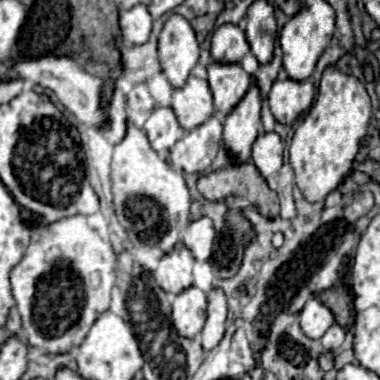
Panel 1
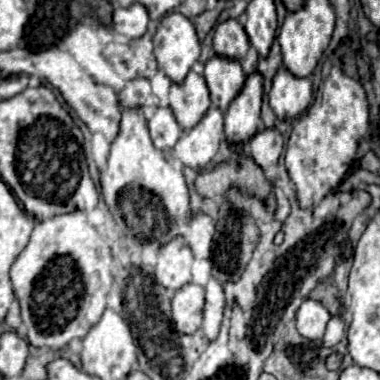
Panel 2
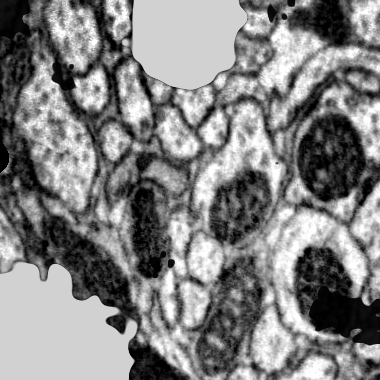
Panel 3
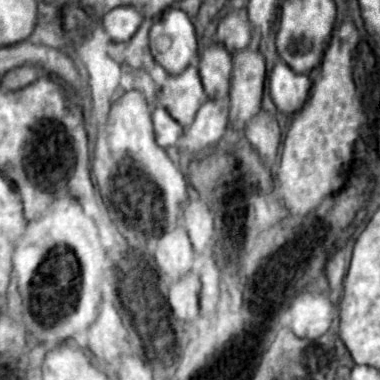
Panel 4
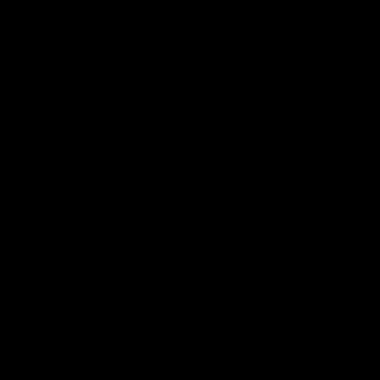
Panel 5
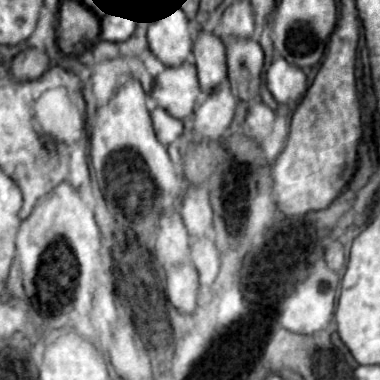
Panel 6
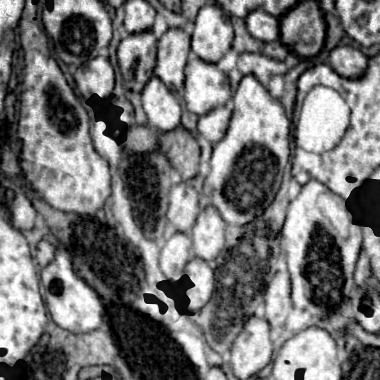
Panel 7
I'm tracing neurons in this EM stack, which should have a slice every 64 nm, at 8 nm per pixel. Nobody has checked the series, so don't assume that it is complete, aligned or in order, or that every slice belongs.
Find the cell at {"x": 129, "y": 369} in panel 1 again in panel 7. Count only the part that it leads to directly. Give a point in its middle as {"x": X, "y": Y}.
{"x": 277, "y": 294}

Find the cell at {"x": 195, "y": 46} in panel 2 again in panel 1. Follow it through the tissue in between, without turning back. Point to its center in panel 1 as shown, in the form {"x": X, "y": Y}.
{"x": 179, "y": 50}

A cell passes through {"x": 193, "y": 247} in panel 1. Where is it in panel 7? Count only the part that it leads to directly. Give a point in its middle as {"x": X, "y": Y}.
{"x": 183, "y": 206}

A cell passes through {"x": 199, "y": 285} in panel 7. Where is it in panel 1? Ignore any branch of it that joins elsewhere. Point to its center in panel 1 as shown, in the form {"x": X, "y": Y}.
{"x": 189, "y": 309}

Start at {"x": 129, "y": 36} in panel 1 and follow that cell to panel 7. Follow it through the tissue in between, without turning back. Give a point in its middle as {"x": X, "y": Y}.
{"x": 263, "y": 27}

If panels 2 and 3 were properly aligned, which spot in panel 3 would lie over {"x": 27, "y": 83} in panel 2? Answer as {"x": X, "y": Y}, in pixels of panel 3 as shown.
{"x": 352, "y": 83}

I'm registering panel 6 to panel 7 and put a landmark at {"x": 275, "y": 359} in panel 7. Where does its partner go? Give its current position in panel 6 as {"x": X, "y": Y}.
{"x": 104, "y": 359}

